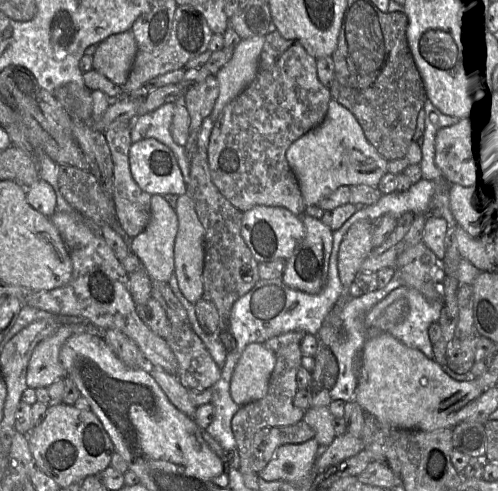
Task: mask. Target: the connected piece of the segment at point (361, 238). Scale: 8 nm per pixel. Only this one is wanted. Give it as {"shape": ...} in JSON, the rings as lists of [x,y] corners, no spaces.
{"shape":[[[355,222],[345,234],[338,253],[338,272],[342,285],[348,289],[363,261],[374,249],[373,222]]]}

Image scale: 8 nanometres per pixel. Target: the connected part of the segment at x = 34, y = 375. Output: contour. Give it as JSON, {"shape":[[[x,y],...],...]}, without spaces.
{"shape":[[[85,323],[61,326],[52,336],[41,341],[30,358],[27,374],[27,387],[37,389],[48,388],[58,379],[66,377],[66,371],[60,361],[59,354],[64,343],[73,335],[87,332]]]}

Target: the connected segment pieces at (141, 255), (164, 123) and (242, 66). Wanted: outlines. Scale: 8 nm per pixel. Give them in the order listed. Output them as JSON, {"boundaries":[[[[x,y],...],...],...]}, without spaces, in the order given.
{"boundaries":[[[[158,194],[151,195],[151,215],[146,228],[129,241],[130,251],[140,259],[152,281],[167,282],[174,274],[174,245],[178,230],[176,211],[167,200]]],[[[166,103],[158,109],[135,117],[131,123],[131,142],[153,138],[167,146],[175,155],[184,182],[188,184],[190,174],[190,160],[185,148],[178,145],[171,135],[170,127],[176,103]]],[[[265,36],[242,39],[234,49],[231,60],[216,74],[219,95],[209,115],[213,123],[216,122],[225,106],[255,78],[264,42]]]]}

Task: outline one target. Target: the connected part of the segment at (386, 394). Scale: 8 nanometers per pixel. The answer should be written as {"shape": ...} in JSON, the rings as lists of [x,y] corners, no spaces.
{"shape":[[[388,332],[369,334],[362,349],[362,366],[354,400],[366,415],[372,415],[383,425],[407,430],[435,431],[452,428],[464,421],[482,394],[472,380],[457,381],[449,377],[434,359],[427,358],[420,350],[411,348]]]}

